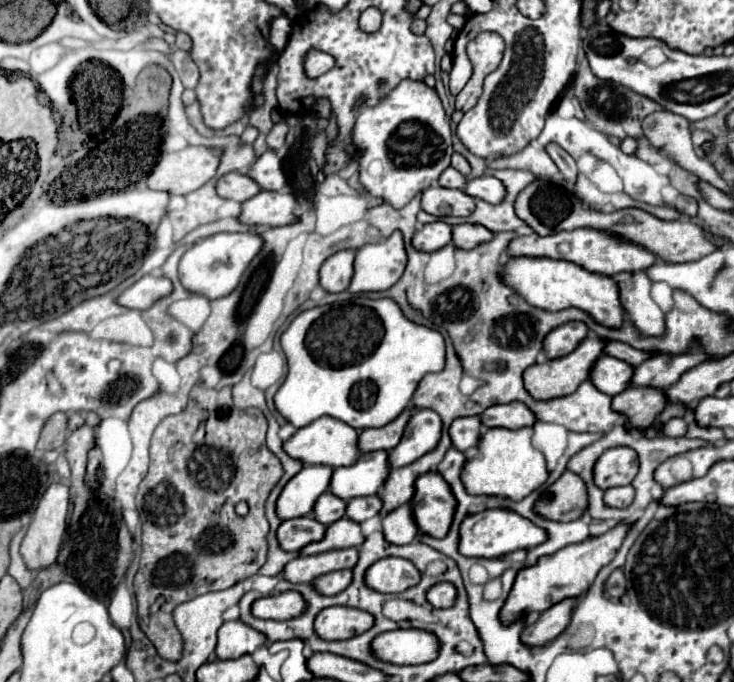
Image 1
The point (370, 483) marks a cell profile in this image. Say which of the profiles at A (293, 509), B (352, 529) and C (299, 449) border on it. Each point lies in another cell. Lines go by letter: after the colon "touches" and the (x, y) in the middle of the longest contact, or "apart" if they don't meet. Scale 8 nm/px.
A: touches (330, 479)
B: apart
C: touches (349, 464)

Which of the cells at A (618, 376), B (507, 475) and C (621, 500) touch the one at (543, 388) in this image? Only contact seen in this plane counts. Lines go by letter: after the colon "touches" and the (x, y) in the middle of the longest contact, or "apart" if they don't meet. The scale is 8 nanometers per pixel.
A: touches (594, 365)
B: apart
C: apart

